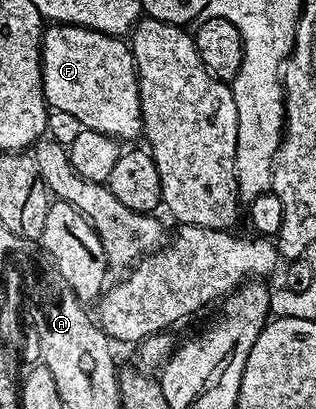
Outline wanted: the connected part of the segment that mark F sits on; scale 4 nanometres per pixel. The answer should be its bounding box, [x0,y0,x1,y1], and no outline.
[40,23,144,141]

